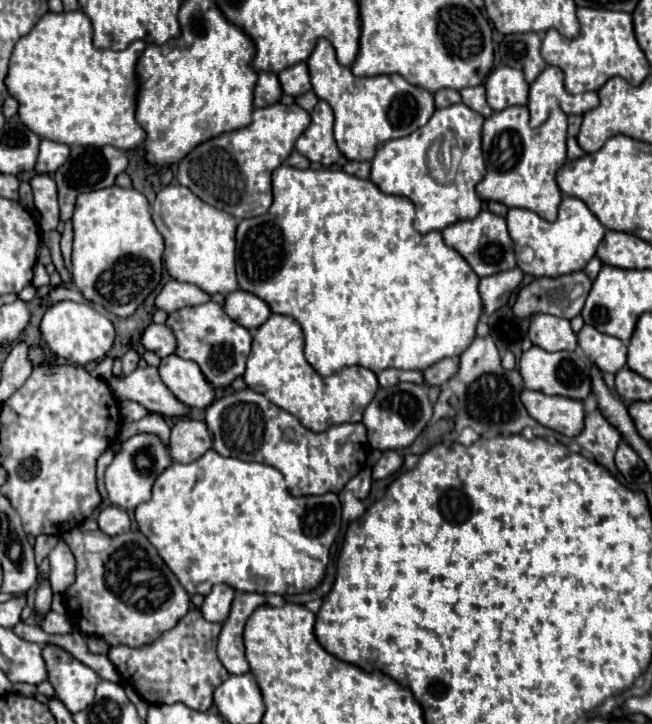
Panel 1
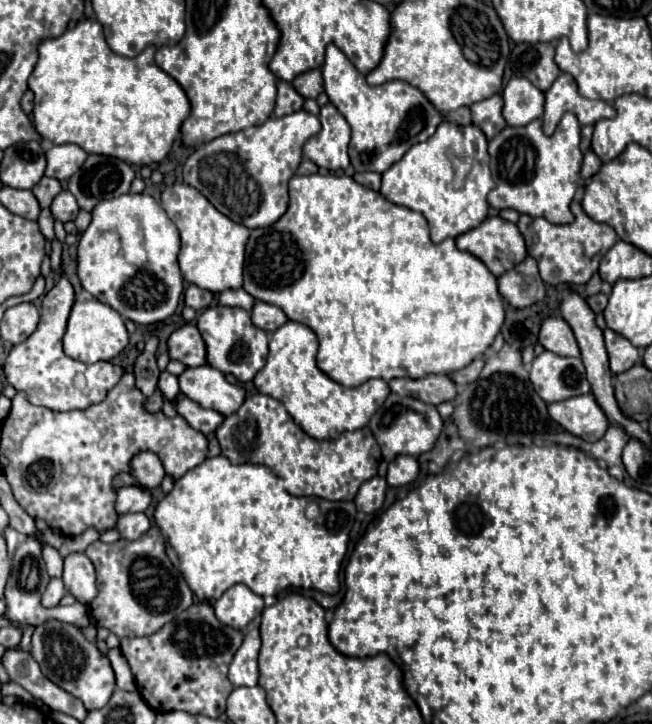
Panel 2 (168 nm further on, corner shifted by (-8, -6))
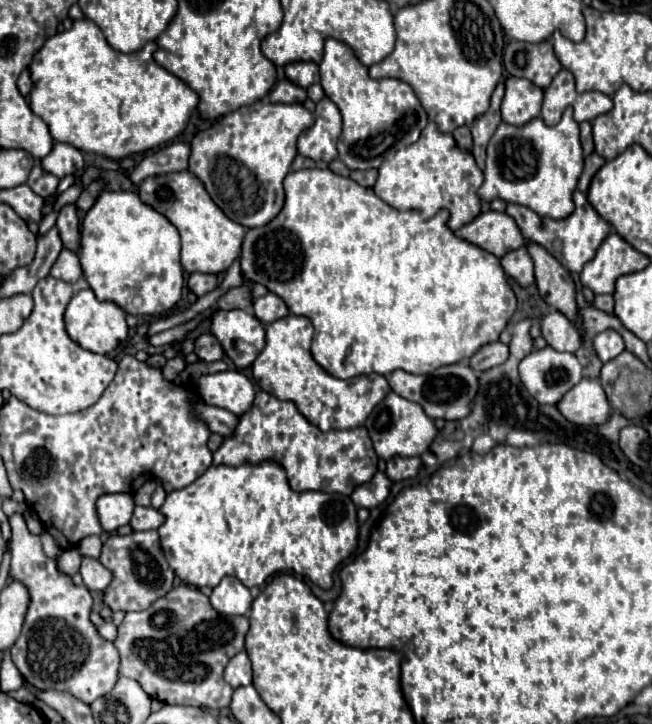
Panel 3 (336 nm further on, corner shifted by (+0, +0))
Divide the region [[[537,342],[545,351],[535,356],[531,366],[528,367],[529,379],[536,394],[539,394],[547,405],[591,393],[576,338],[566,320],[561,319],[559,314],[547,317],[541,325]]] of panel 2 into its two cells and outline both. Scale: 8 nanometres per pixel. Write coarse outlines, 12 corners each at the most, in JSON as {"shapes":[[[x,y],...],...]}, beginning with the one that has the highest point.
{"shapes":[[[557,314],[541,325],[538,343],[549,352],[581,357],[573,331]],[[545,350],[528,369],[547,405],[591,393],[581,357]]]}

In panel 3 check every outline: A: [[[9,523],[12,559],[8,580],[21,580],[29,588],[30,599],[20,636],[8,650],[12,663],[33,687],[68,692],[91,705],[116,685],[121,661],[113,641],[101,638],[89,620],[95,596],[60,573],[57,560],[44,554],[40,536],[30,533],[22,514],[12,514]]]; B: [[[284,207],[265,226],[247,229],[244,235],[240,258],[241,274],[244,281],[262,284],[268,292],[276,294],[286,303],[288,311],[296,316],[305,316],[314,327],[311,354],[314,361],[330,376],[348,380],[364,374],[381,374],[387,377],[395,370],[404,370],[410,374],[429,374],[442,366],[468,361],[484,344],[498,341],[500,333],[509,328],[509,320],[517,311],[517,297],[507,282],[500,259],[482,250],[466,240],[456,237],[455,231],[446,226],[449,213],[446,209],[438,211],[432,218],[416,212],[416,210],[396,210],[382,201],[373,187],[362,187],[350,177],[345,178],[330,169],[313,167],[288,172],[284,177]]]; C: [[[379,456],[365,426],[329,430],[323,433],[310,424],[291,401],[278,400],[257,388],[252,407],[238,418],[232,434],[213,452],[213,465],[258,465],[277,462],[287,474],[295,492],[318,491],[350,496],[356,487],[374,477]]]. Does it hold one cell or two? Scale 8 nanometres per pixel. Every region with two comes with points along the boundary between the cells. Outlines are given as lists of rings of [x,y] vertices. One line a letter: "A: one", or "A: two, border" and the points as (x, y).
A: one
B: one
C: one

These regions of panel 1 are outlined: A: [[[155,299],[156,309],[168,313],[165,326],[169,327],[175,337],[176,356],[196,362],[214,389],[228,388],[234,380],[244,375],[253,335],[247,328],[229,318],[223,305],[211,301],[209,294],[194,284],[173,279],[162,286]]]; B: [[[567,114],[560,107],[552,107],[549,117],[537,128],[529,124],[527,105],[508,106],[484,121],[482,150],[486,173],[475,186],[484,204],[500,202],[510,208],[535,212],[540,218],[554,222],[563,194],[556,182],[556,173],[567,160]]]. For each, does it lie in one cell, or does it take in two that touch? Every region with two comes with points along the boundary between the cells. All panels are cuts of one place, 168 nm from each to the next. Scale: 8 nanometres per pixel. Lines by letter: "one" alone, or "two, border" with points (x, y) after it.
A: two, border (210, 301), (180, 307), (168, 313)
B: one

